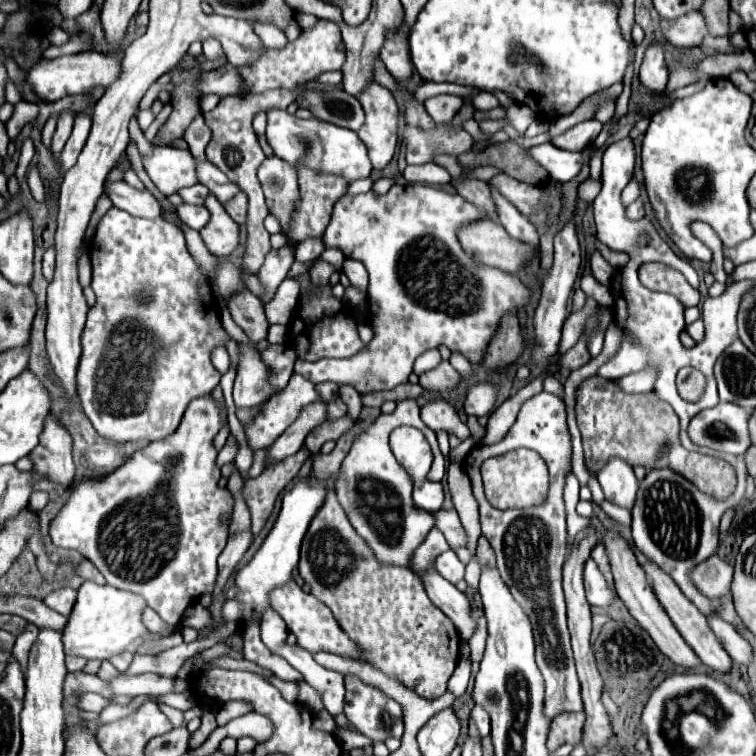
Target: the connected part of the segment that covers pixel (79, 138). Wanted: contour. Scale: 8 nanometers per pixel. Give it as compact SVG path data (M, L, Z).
M80 112L74 120L74 130L62 150L62 166L64 170L72 168L72 164L76 164L76 156L82 152L82 146L88 138L88 132L90 132L90 126L92 126L92 116L86 114L86 112Z

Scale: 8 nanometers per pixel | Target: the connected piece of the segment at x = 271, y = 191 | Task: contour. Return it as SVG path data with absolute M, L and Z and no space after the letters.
M266 156L266 160L258 168L258 178L266 196L266 204L270 212L280 218L282 232L286 234L294 202L298 200L296 170L292 164L278 156Z

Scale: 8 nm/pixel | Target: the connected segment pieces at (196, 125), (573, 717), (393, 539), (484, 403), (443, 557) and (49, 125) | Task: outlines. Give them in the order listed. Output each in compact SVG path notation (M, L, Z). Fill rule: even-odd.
M198 114L198 118L192 122L192 126L188 128L184 140L188 142L190 152L192 152L194 158L198 158L198 160L207 160L207 157L204 156L204 148L206 148L208 140L210 140L210 130L208 130L208 126L204 124L202 114Z
M562 712L552 720L552 728L548 734L548 750L556 750L562 744L580 744L586 716L584 712Z
M402 400L398 402L392 414L380 414L366 430L362 430L356 440L352 442L342 468L336 476L336 496L342 504L350 524L364 538L364 542L374 552L376 560L386 566L402 566L406 568L406 530L420 528L424 522L424 510L418 510L412 502L413 482L404 468L394 460L394 454L388 444L388 436L396 426L414 426L418 428L426 440L430 442L433 462L428 478L440 482L446 470L442 470L446 458L440 452L436 433L432 432L420 420L420 406L416 400ZM412 522L412 524L410 524Z
M472 384L464 400L464 410L468 416L486 416L494 410L498 388L494 384Z
M453 550L442 552L438 558L436 558L436 564L434 564L434 570L446 578L448 582L456 584L464 578L464 564L458 560L458 556Z
M58 114L50 116L48 122L46 122L44 128L42 128L42 144L44 144L48 149L50 148L52 137L56 130L56 120L58 120Z

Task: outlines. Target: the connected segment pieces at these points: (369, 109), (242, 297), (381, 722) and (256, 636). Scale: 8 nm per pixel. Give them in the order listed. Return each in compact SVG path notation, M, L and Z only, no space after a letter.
M370 82L358 94L358 100L366 112L366 122L358 136L368 146L372 166L382 170L392 160L398 144L398 104L390 90L376 82Z
M240 292L228 300L228 308L236 324L252 341L259 342L266 339L269 323L260 298L256 298L250 292Z
M346 674L344 676L344 686L346 686L346 696L344 696L344 714L350 720L350 724L364 734L366 738L378 742L378 740L386 740L390 736L394 738L402 738L404 732L404 724L402 724L402 706L392 700L390 696L386 696L380 688L370 686L366 682L362 682L358 676L354 674Z
M250 622L246 628L244 628L244 658L248 662L254 662L258 664L260 668L266 668L270 670L272 674L276 674L278 678L282 680L290 680L290 682L296 682L302 678L300 672L296 672L282 656L270 652L262 640L260 640L260 628L258 628L258 622Z

